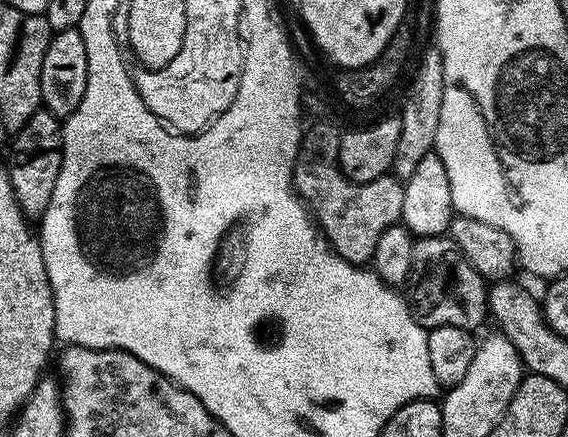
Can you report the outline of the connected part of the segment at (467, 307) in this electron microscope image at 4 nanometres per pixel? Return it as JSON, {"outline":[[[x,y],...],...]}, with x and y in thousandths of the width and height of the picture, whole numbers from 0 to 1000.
{"outline":[[[790,540],[736,545],[731,551],[725,622],[711,673],[731,732],[752,757],[794,746],[835,760],[859,728],[857,648],[842,629],[838,613],[824,604],[806,561]]]}

